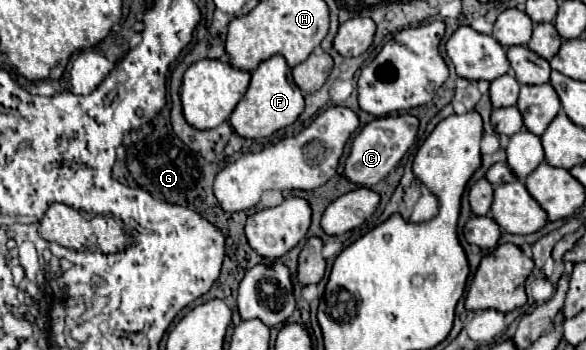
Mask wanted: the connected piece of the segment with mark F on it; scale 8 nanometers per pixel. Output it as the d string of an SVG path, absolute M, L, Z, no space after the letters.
M271 56L269 60L263 60L257 70L253 70L251 84L243 96L243 100L233 110L229 122L243 138L265 138L277 132L279 128L285 128L293 124L299 114L305 108L305 98L301 88L297 88L291 68L285 64L283 56Z

